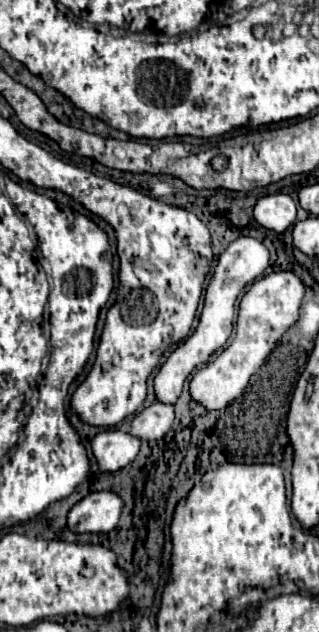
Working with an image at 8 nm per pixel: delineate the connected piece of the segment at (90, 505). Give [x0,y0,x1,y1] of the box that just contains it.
[68,492,124,532]

